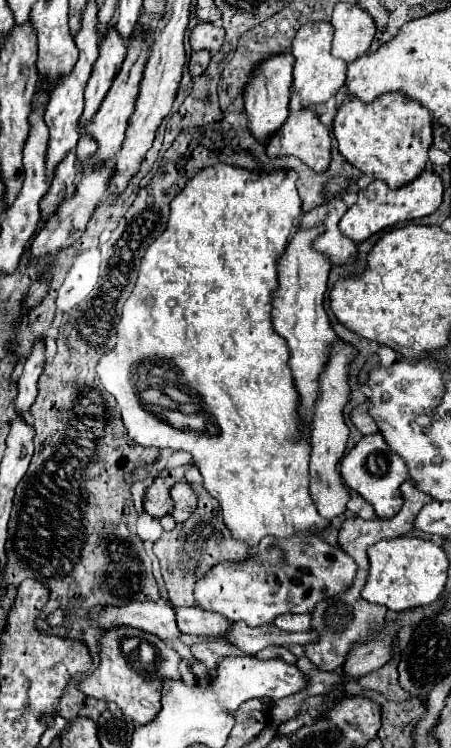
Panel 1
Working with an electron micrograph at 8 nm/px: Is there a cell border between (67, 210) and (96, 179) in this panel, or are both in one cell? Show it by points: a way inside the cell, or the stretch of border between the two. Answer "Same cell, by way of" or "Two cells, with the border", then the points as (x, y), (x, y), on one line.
Same cell, by way of (86, 198)

